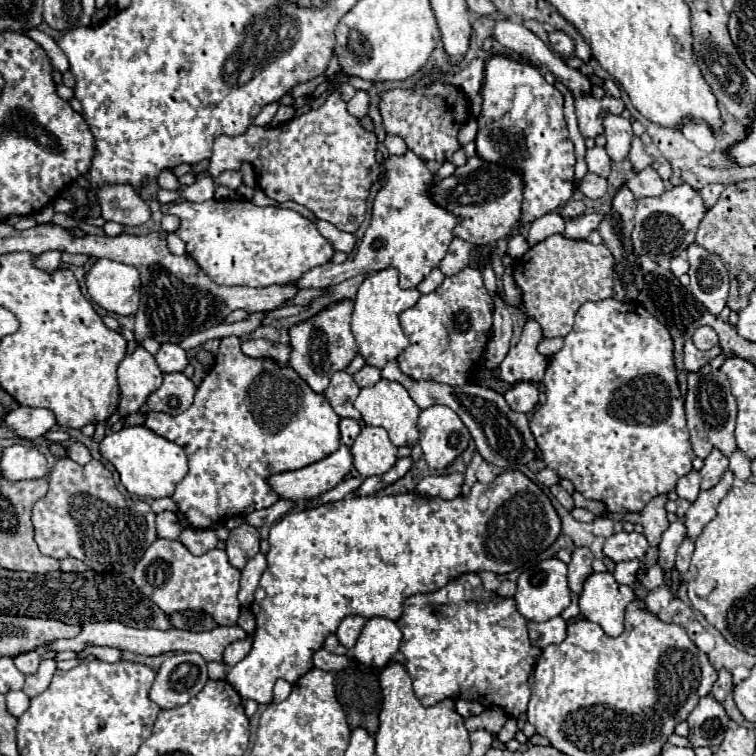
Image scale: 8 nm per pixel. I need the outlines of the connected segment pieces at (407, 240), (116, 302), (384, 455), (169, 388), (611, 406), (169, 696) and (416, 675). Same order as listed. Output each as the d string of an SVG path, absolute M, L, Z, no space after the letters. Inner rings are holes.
M408 149L404 155L390 155L384 161L384 177L372 205L372 221L358 245L358 255L352 261L344 261L340 265L326 263L314 267L290 285L300 289L320 289L342 283L360 273L374 273L396 267L402 275L402 289L418 287L418 283L428 277L428 273L436 269L446 257L448 247L454 239L452 229L462 221L460 215L454 215L432 201L430 189L434 183L436 175L414 151Z
M98 259L86 273L88 295L108 313L134 315L140 295L140 273L132 265Z
M364 427L352 445L354 467L362 477L386 473L398 459L398 447L392 445L386 429Z
M166 373L160 389L148 395L146 409L162 411L168 415L180 415L192 405L194 393L196 387L184 373Z
M616 299L584 303L576 313L574 329L564 337L564 347L550 359L542 383L546 387L546 391L544 391L546 403L534 411L534 415L530 419L530 429L542 451L542 459L544 459L546 467L554 469L562 479L570 479L574 483L576 491L582 493L586 499L604 503L608 513L640 513L650 499L670 491L680 477L684 477L688 471L692 471L692 459L696 455L690 447L690 435L688 435L686 417L684 417L684 401L680 397L680 389L676 383L676 367L674 367L674 359L672 359L672 337L662 323L658 323L652 315L648 315L648 311L644 311L644 307L640 307L640 303L620 303Z
M174 653L158 669L150 699L160 709L174 709L188 703L206 681L206 661L198 653Z
M464 573L462 577L450 581L438 591L408 597L404 601L404 613L396 623L404 635L400 643L400 653L406 657L406 669L412 677L414 693L422 705L430 707L446 697L452 697L480 701L486 707L502 707L504 711L508 711L510 717L518 717L526 711L530 699L528 677L532 673L540 649L534 649L528 643L526 619L518 613L516 601L504 599L496 593L494 597L486 593L478 573ZM454 585L462 585L464 589L464 595L460 599L452 599L450 595Z

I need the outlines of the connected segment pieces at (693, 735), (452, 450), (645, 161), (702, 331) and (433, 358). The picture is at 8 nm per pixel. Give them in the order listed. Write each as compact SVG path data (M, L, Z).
M712 695L700 699L700 703L694 707L692 715L688 715L688 725L690 725L690 743L692 747L710 747L716 749L724 733L728 729L728 715Z
M428 407L418 417L420 445L432 469L448 467L470 443L470 433L450 407Z
M634 137L632 149L630 149L630 155L628 157L630 157L632 165L634 165L634 171L642 171L644 167L648 167L648 165L654 163L654 157L644 151L644 143L640 141L640 137Z
M706 325L706 327L700 327L700 329L694 333L692 341L694 341L694 345L696 345L698 349L706 351L706 349L712 349L712 347L718 345L718 335L716 335L716 331L714 331L712 327Z
M466 267L458 275L446 277L444 283L436 291L422 295L414 307L400 313L400 325L410 339L408 349L404 349L398 357L400 369L408 377L418 379L418 381L432 379L432 381L440 381L440 383L448 383L448 385L468 383L468 373L472 367L476 367L482 361L482 353L488 343L488 335L492 329L492 307L494 307L494 301L488 295L482 273L478 269Z

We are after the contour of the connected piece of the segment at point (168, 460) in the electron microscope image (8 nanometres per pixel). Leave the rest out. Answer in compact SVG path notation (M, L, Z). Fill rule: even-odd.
M144 425L122 427L120 431L106 433L106 437L100 441L100 455L120 473L120 481L126 491L140 497L170 497L174 487L188 473L188 459L184 449Z

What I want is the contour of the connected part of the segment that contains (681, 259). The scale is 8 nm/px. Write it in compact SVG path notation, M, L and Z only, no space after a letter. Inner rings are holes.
M685 251L680 256L672 258L670 269L677 278L680 278L680 276L688 272L689 264L686 260Z

